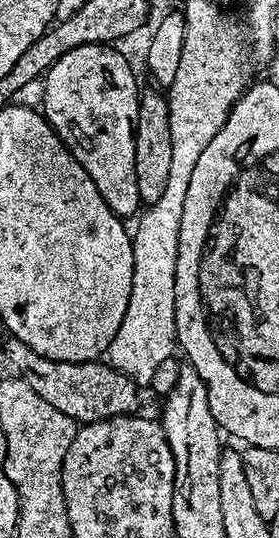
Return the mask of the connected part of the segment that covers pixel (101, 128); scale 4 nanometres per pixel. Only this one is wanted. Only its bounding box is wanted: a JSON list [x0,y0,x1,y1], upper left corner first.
[43,44,141,220]

